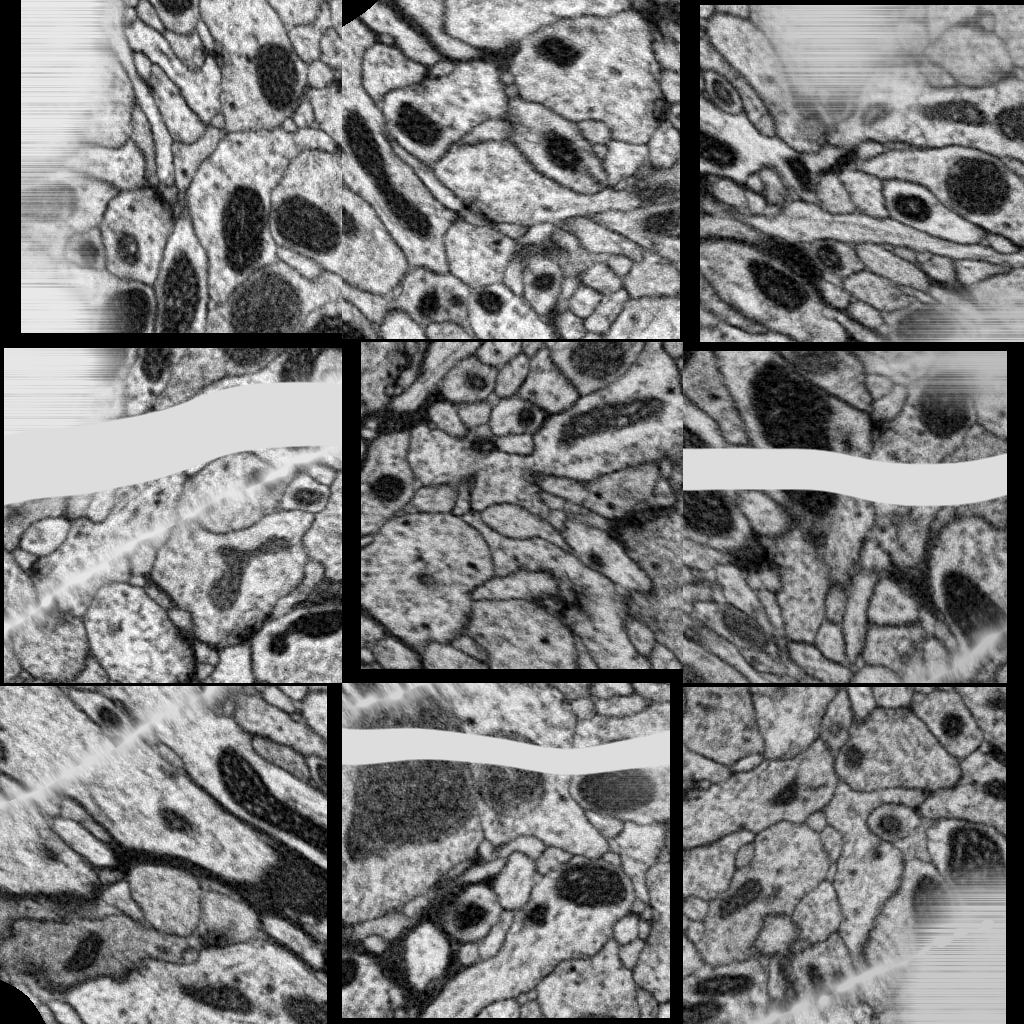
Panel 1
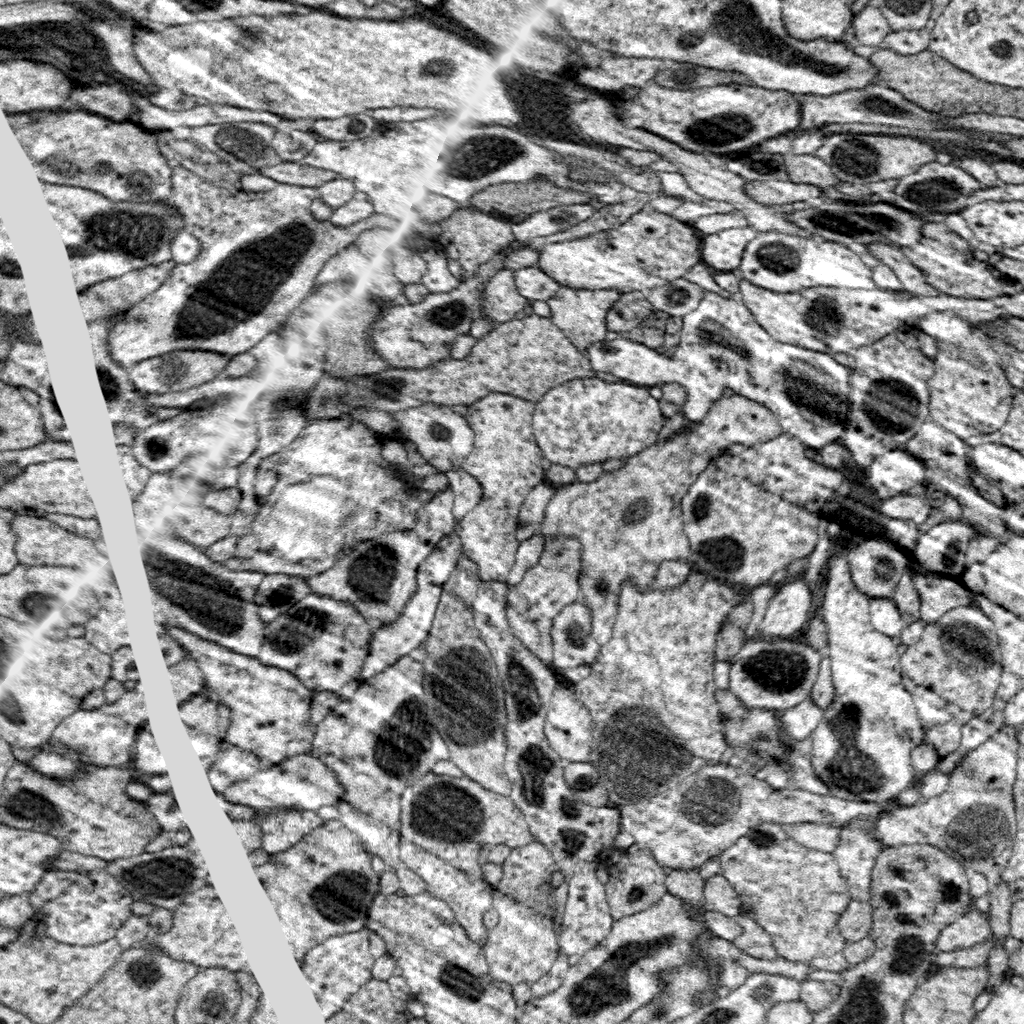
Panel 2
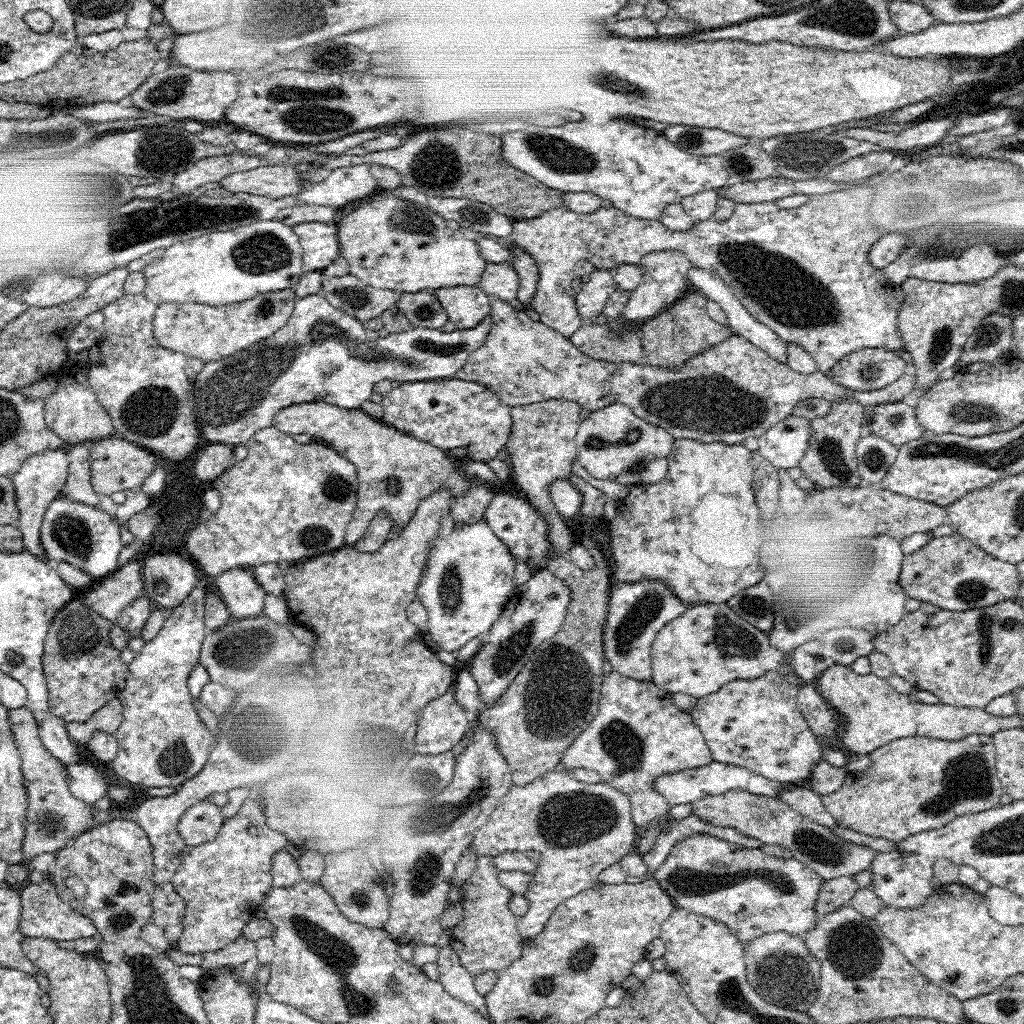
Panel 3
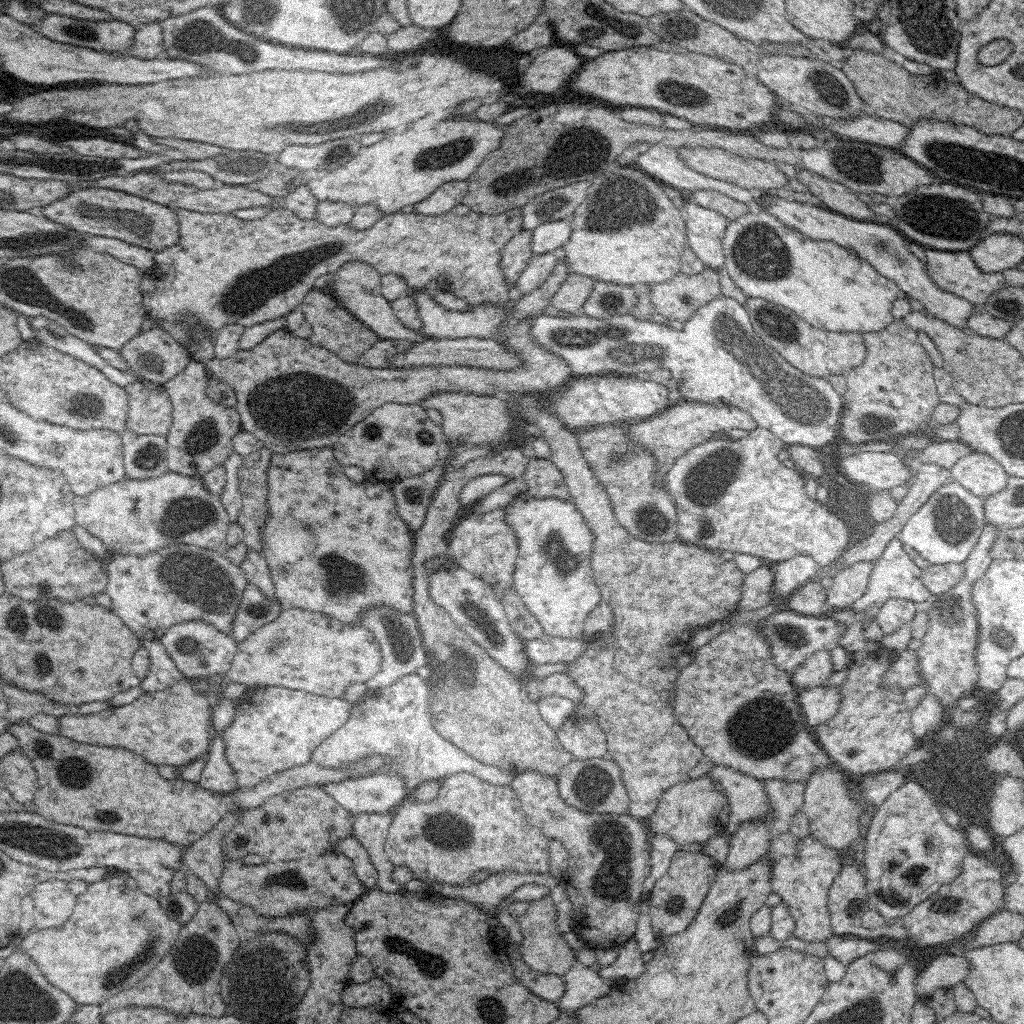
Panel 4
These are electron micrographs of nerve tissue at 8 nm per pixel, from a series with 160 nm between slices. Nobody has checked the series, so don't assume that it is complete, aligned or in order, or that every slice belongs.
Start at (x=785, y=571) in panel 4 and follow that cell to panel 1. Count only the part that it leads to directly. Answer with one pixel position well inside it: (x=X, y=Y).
(x=426, y=951)

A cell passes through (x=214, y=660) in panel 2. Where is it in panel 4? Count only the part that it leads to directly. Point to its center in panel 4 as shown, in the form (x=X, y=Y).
(x=273, y=729)

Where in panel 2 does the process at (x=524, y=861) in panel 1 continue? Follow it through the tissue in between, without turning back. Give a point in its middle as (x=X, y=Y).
(x=798, y=722)

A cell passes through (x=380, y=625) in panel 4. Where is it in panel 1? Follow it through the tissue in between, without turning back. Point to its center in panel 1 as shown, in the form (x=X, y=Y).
(x=122, y=316)

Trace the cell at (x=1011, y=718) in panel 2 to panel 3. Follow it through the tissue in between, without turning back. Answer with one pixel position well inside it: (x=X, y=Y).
(x=10, y=692)

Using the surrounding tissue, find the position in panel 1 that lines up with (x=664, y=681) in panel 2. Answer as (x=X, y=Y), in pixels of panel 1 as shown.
(x=384, y=856)

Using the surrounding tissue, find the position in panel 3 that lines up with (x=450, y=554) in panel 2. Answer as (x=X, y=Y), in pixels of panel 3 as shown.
(x=592, y=564)

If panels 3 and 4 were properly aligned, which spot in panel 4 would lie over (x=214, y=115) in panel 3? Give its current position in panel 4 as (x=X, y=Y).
(x=801, y=118)

